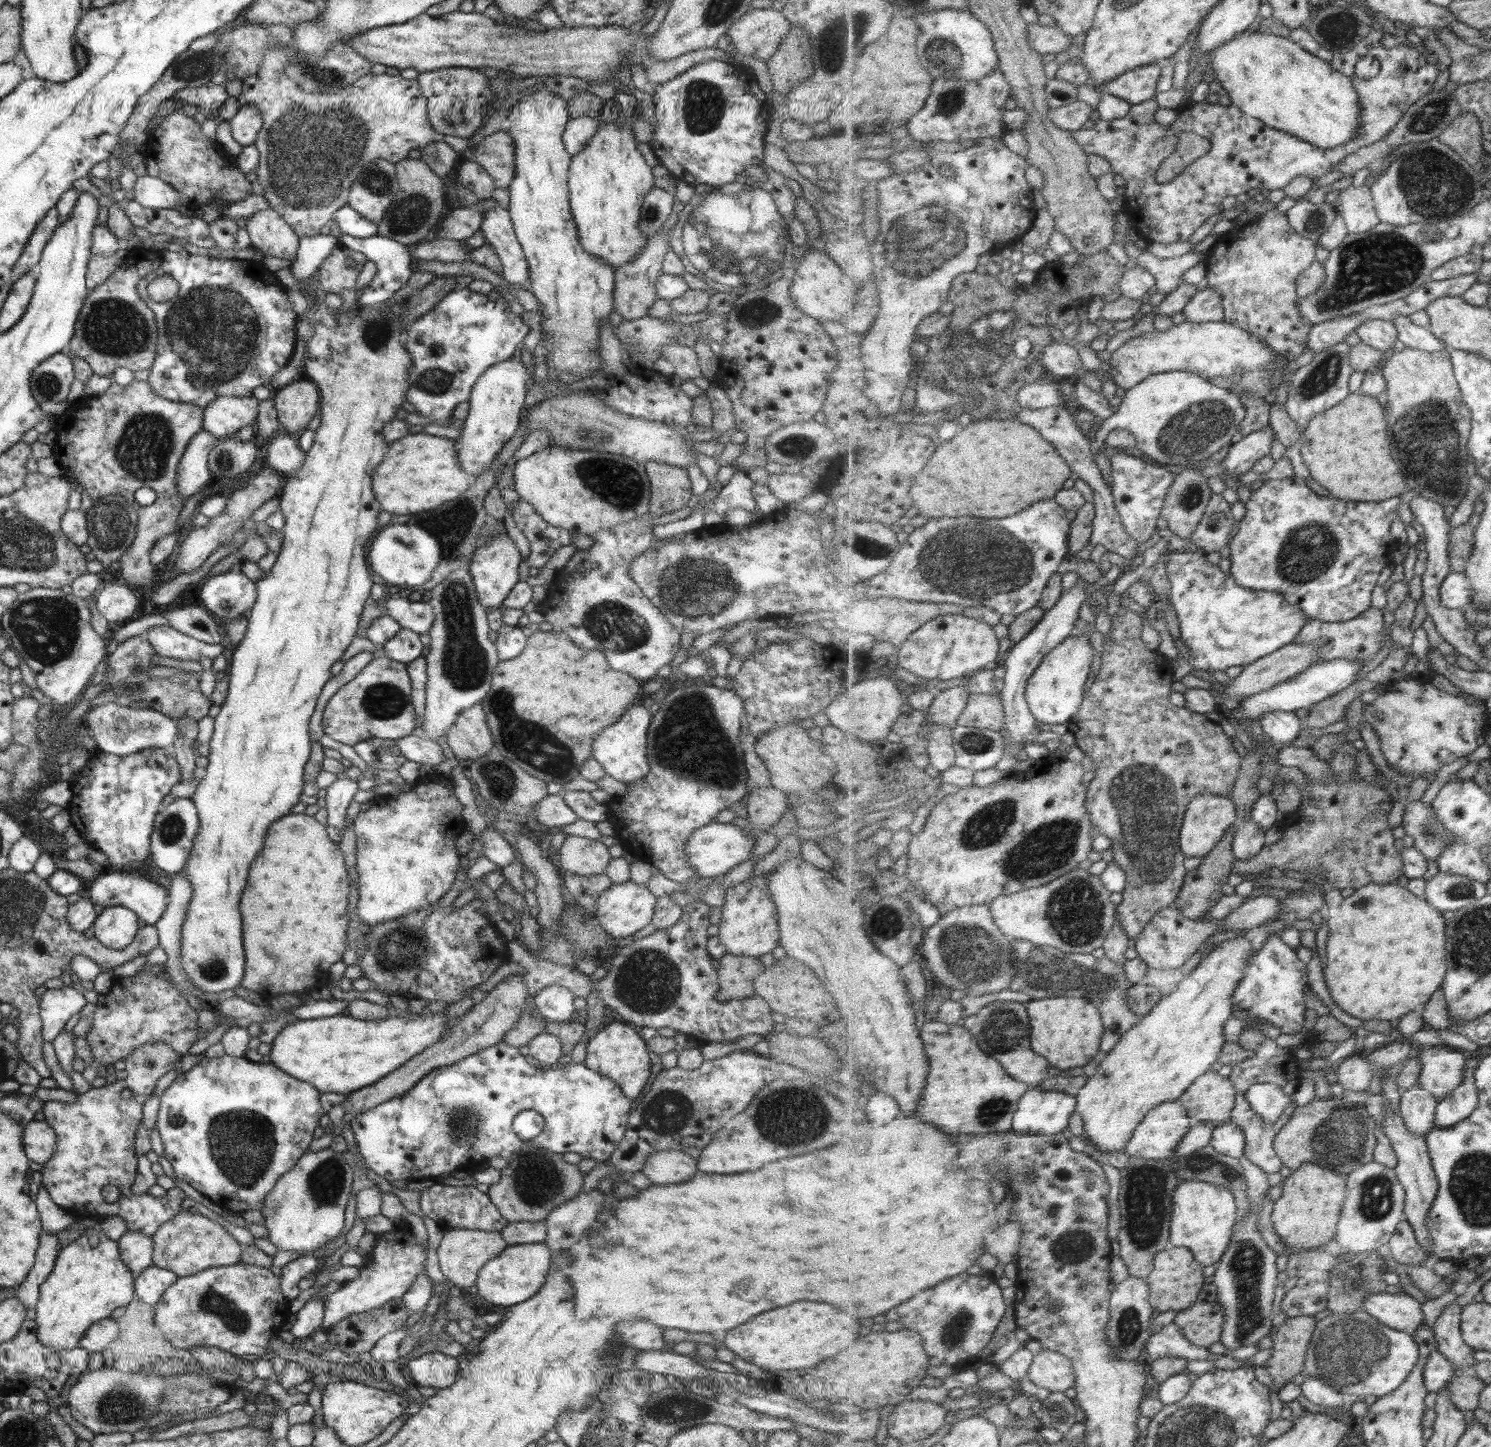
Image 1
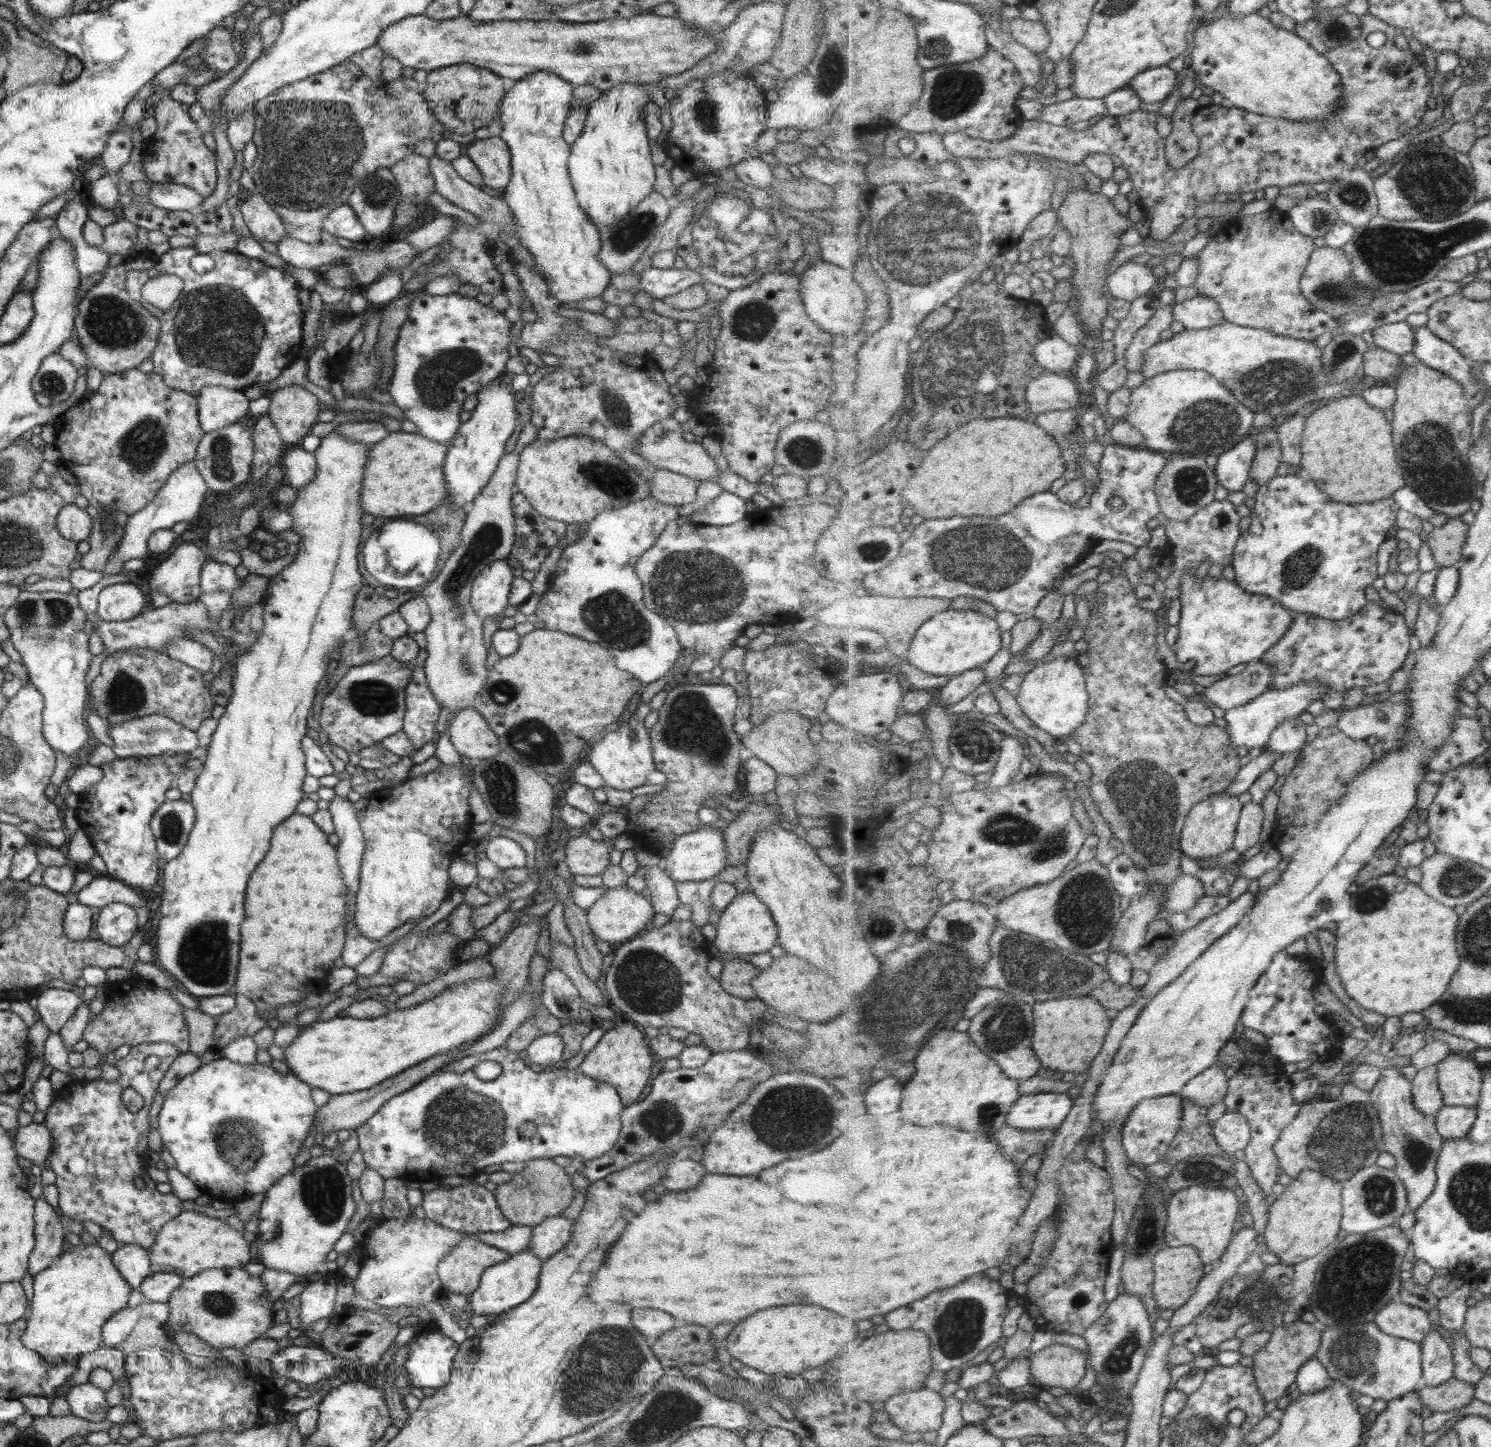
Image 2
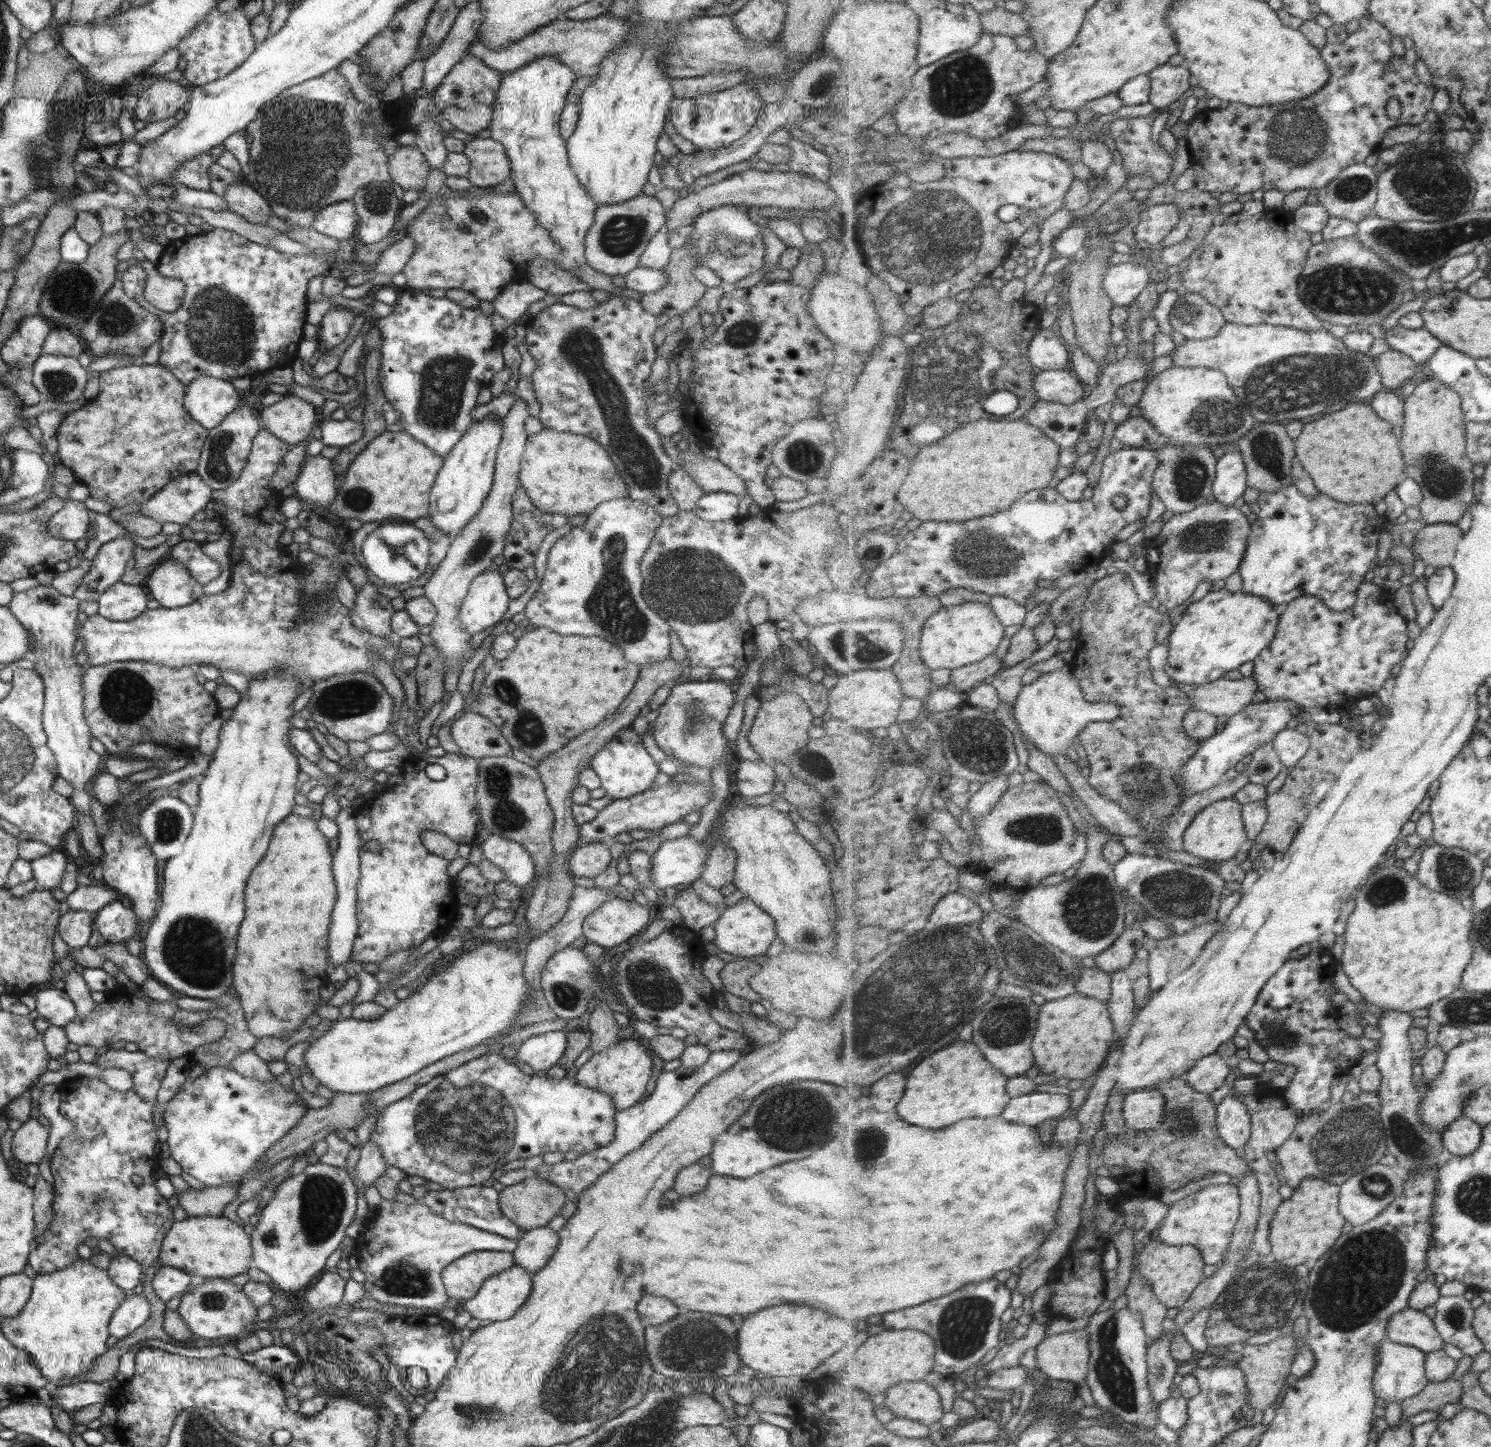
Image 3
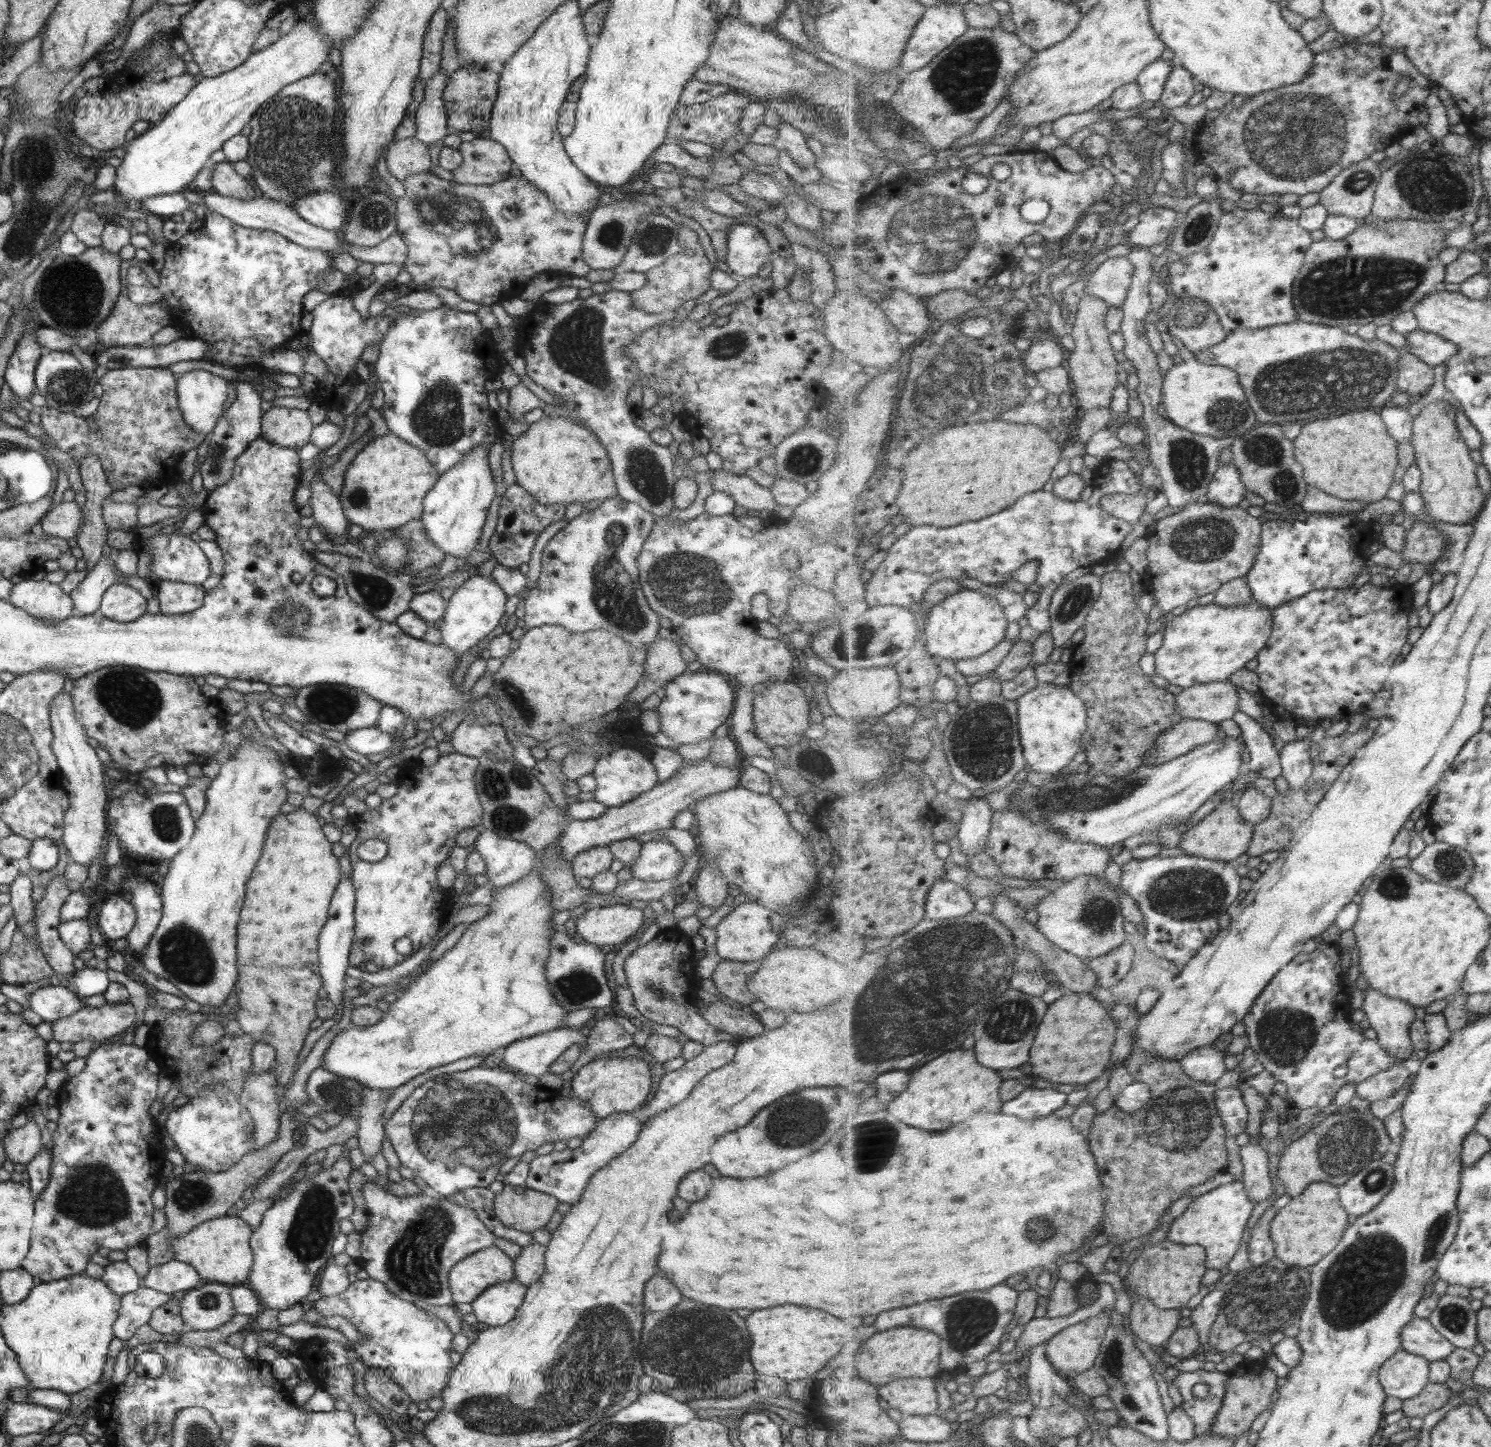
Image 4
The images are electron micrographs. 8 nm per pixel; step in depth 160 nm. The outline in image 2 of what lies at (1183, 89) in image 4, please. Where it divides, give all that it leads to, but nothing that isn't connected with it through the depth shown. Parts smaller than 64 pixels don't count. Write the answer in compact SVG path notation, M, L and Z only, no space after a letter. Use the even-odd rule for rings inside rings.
M1159 66L1131 79L1130 85L1144 103L1161 104L1177 88L1177 72L1169 66Z

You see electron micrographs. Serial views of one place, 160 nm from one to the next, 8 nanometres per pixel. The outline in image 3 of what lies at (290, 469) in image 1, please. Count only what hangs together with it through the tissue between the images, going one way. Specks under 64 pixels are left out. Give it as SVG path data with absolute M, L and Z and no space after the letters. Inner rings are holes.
M321 455L306 456L294 480L293 495L309 504L328 507L336 495L332 461Z

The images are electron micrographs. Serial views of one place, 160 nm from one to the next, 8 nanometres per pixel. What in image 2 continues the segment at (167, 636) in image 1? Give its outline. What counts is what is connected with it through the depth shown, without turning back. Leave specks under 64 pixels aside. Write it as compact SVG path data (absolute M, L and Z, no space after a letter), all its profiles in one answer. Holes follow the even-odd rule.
M187 638L169 642L165 646L165 655L198 670L201 674L216 668L216 660L212 653L199 642Z

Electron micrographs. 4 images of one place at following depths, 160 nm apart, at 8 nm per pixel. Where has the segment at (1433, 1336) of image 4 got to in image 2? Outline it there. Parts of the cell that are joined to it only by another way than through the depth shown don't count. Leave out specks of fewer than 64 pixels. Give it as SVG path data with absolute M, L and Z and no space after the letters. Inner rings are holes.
M1392 1302L1381 1309L1374 1320L1383 1332L1421 1343L1432 1332L1429 1314L1411 1304Z

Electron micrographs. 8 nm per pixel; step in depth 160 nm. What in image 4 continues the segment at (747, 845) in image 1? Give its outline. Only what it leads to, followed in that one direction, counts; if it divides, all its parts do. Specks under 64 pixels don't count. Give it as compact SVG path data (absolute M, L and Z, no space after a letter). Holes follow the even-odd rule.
M667 840L642 843L639 858L629 864L631 876L642 881L671 880L680 872L683 855Z

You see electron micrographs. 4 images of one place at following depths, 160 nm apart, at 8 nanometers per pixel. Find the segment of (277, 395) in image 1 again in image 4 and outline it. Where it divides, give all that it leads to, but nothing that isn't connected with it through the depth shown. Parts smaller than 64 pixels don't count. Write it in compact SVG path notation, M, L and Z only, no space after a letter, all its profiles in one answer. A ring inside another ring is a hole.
M271 406L260 418L260 437L285 448L305 446L312 428L307 411L295 408Z

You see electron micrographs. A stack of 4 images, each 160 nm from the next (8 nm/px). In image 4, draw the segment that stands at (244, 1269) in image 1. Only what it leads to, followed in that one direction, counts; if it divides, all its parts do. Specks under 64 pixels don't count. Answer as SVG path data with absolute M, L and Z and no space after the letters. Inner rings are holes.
M206 1282L188 1290L179 1299L179 1316L190 1330L215 1330L236 1314L230 1286Z

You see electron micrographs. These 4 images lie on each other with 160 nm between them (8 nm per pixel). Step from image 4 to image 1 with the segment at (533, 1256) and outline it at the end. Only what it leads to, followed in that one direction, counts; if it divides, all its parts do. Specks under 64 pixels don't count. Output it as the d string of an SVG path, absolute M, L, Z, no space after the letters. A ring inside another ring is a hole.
M595 1188L580 1191L571 1200L554 1208L543 1220L546 1228L545 1243L549 1250L562 1252L577 1242L585 1228L595 1224L595 1216L604 1209L604 1196Z

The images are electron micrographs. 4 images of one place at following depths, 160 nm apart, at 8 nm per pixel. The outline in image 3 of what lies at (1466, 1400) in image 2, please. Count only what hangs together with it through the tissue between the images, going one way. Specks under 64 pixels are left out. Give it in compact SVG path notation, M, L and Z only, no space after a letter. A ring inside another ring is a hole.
M1452 1378L1441 1382L1429 1382L1417 1396L1401 1402L1403 1417L1413 1416L1425 1410L1439 1412L1438 1410L1441 1410L1441 1407L1445 1408L1447 1404L1460 1404L1463 1393L1461 1381Z

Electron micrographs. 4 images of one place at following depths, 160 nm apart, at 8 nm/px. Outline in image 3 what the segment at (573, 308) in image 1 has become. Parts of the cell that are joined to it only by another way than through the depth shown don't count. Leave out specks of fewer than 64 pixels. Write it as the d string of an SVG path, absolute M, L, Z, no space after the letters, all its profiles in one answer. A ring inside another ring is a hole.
M555 57L537 59L525 67L502 75L500 88L493 104L490 137L503 145L510 163L510 175L514 192L518 194L524 207L534 216L537 226L545 229L552 241L560 248L560 257L553 262L556 271L568 272L584 260L584 240L592 227L594 214L598 207L584 192L575 175L568 166L565 141L560 137L558 122L567 103L565 97L576 79L575 75L557 61Z

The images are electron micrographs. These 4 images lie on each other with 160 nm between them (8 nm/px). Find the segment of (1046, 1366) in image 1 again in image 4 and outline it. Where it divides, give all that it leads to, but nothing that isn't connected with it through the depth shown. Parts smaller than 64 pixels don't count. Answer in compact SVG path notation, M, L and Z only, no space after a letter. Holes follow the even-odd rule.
M1103 1311L1064 1328L1048 1340L1047 1358L1064 1377L1087 1372L1096 1363L1111 1322L1112 1316Z

